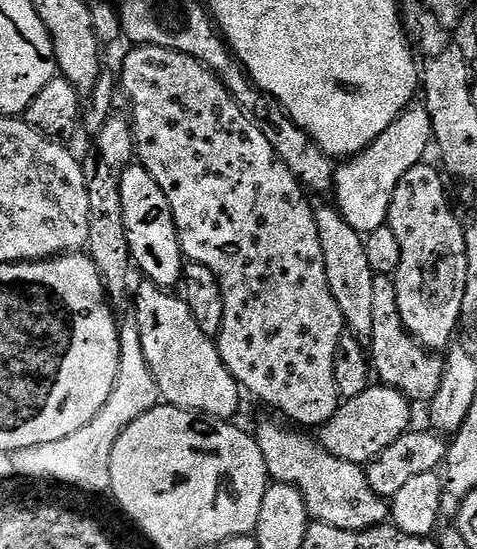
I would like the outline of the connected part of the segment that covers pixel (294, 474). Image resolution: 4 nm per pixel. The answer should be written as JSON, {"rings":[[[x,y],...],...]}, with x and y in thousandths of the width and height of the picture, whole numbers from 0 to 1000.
{"rings":[[[551,767],[543,783],[532,783],[530,794],[547,814],[547,829],[556,829],[562,871],[589,883],[623,887],[639,909],[644,938],[654,951],[671,949],[753,971],[813,947],[813,914],[790,903],[782,887],[774,887],[763,849],[706,836],[662,798],[658,803],[635,791],[642,787],[610,781],[591,781],[577,767]]]}

